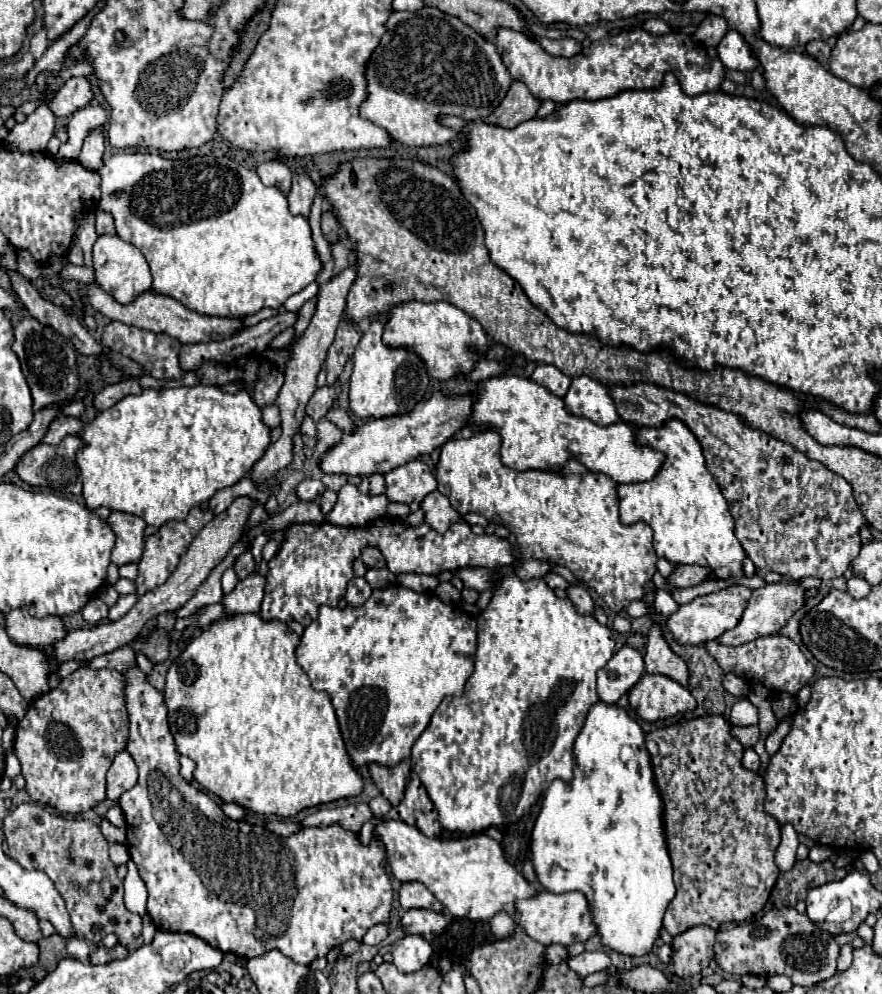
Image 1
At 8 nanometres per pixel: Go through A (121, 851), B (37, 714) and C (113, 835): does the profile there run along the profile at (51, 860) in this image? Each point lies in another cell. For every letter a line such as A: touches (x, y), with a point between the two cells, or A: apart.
A: touches (109, 857)
B: touches (39, 803)
C: touches (103, 836)

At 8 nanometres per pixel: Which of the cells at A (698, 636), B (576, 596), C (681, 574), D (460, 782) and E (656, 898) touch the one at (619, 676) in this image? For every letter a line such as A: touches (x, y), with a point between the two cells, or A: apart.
A: apart
B: apart
C: apart
D: touches (596, 676)
E: touches (606, 703)

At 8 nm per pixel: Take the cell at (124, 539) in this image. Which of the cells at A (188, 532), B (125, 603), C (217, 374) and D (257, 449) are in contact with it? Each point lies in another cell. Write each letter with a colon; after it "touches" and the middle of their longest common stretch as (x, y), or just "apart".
A: touches (142, 550)
B: apart
C: apart
D: touches (131, 513)

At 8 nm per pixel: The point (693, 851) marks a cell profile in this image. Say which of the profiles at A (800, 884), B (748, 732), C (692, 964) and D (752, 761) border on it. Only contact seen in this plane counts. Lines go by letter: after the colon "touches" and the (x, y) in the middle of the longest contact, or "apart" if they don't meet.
A: touches (772, 888)
B: touches (735, 738)
C: touches (696, 925)
D: touches (742, 764)

